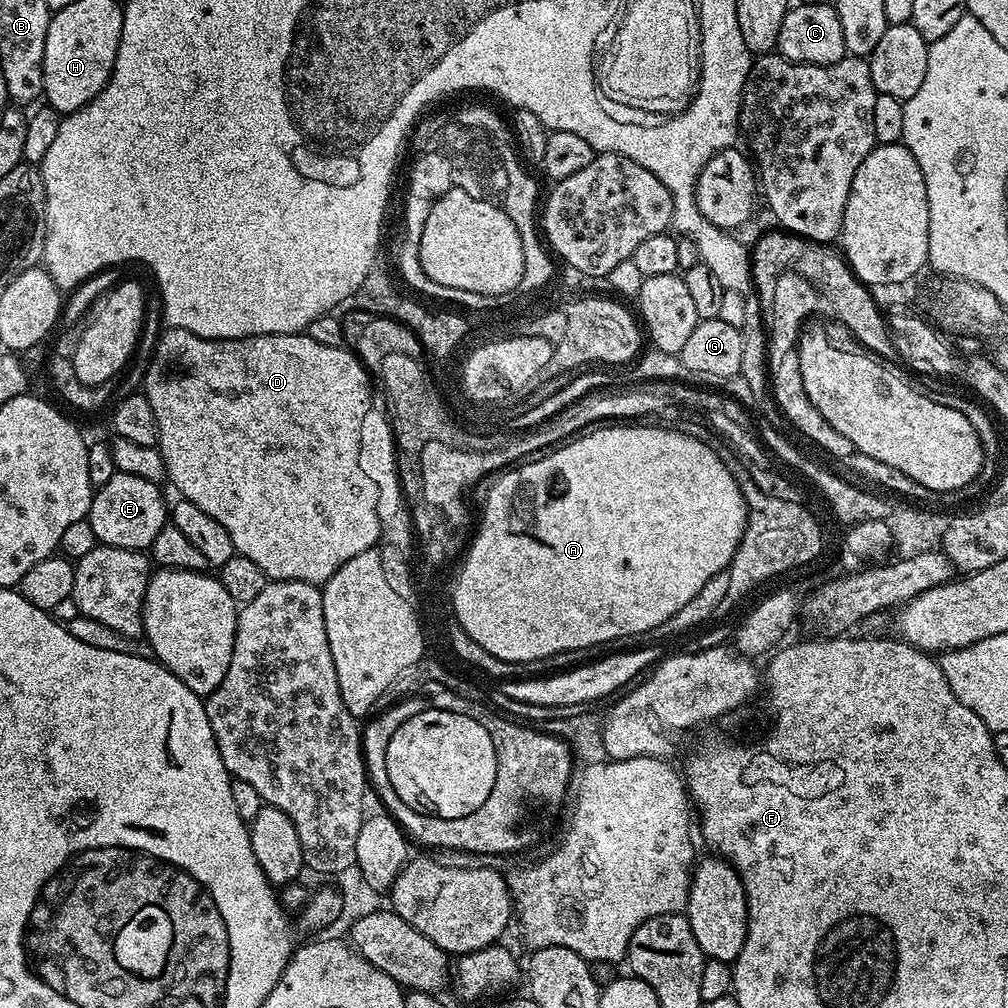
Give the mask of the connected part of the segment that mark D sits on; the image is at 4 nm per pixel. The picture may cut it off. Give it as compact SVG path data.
M168 328L161 334L160 341L156 344L156 353L153 354L152 361L149 362L148 369L144 372L142 391L150 402L150 407L154 409L154 422L158 426L156 447L160 449L162 454L167 483L172 483L180 491L179 495L183 499L194 502L194 506L199 506L205 514L210 514L210 518L214 518L217 522L222 522L222 526L226 529L226 534L230 534L230 542L234 542L236 555L250 558L250 562L254 562L259 566L268 575L269 580L297 580L298 582L310 582L311 584L322 586L343 564L350 562L350 558L354 558L358 554L373 548L373 540L377 535L376 512L372 512L372 508L376 508L376 492L372 492L372 484L368 484L368 480L364 480L364 476L360 476L360 468L356 468L356 432L360 432L360 416L364 416L364 400L374 399L374 392L372 389L368 389L368 384L370 385L370 377L364 365L356 359L355 352L347 347L322 346L319 342L314 342L314 338L310 338L307 334L247 336L241 340L207 340L206 338L198 338L198 334L190 334L190 330Z

